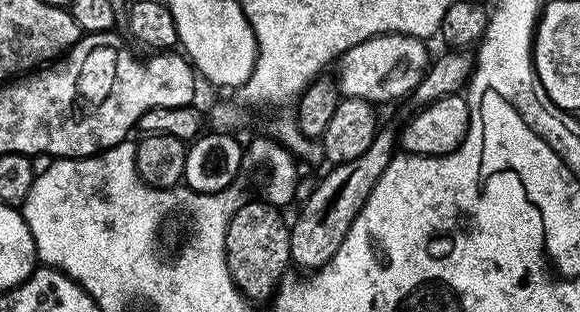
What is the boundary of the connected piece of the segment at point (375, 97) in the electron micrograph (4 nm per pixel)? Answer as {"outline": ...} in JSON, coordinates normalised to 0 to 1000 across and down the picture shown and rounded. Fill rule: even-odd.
{"outline":[[[643,112],[584,179],[583,288],[597,317],[628,317],[643,337],[709,308],[741,212],[740,141],[705,112]]]}

